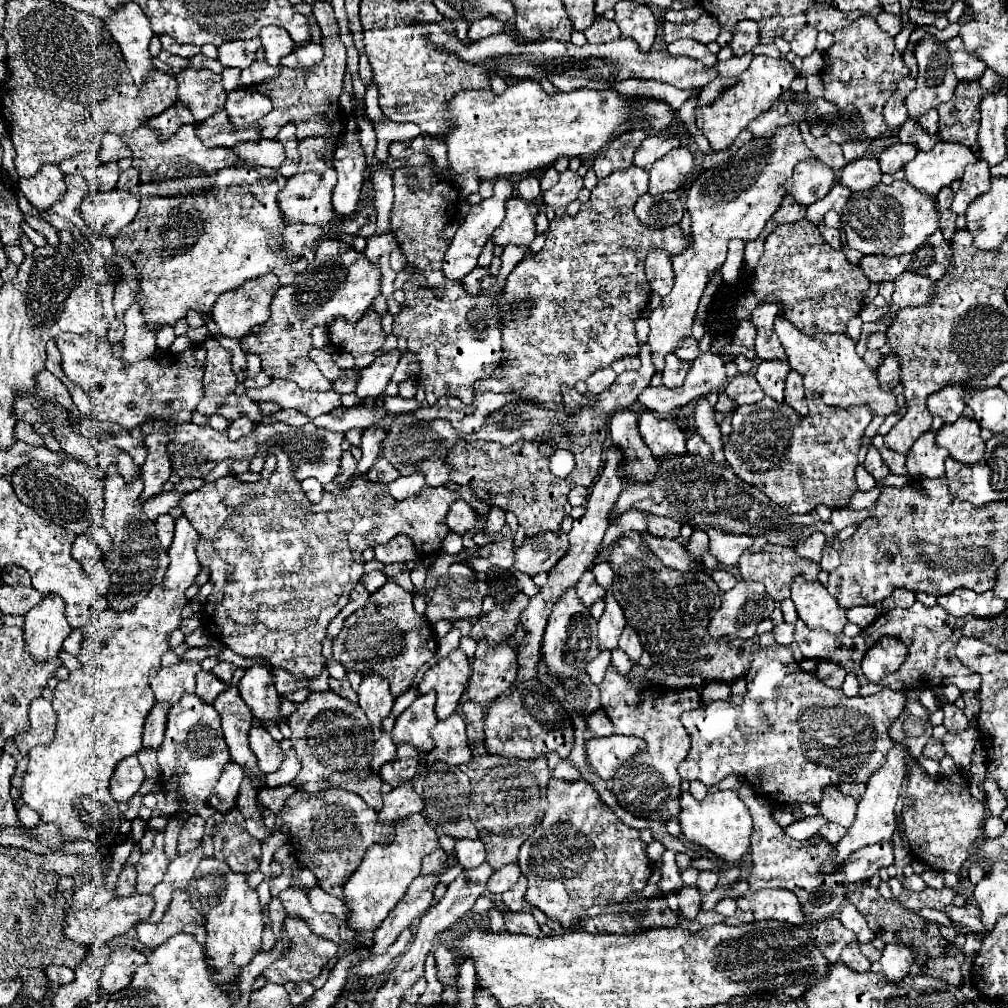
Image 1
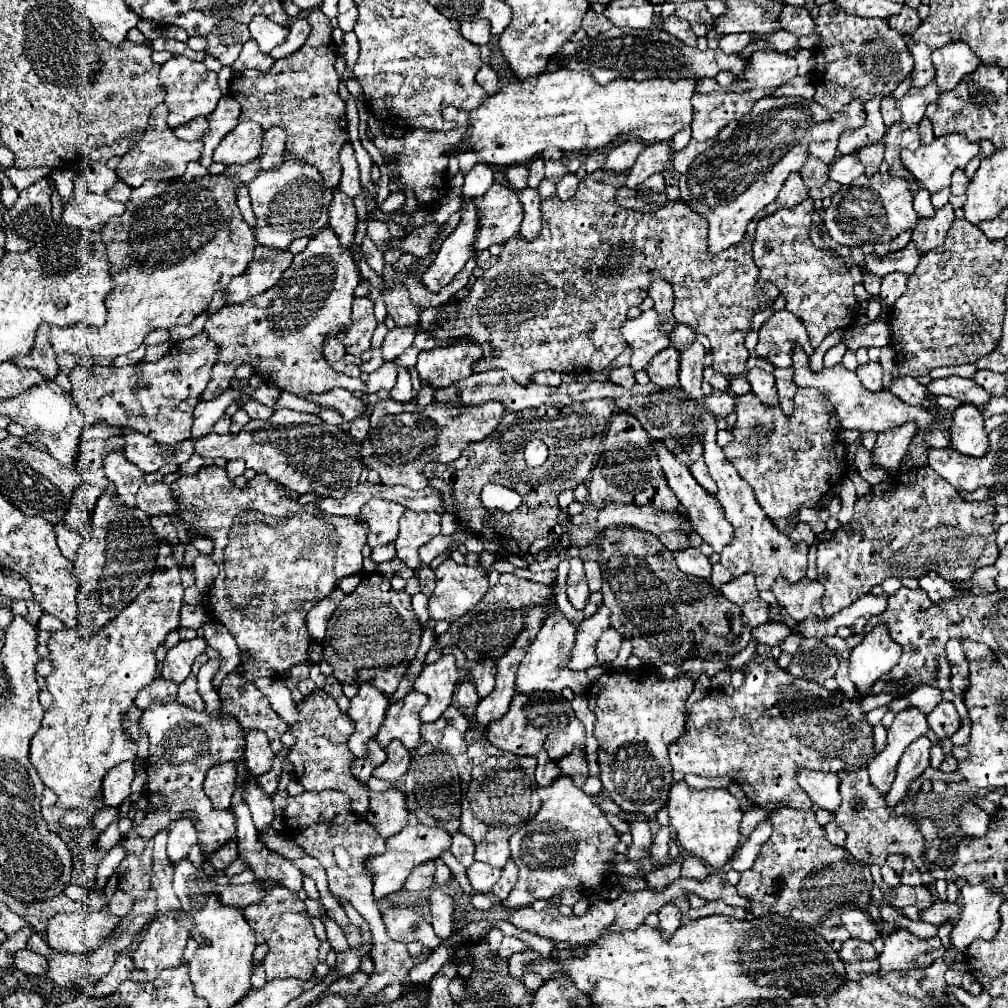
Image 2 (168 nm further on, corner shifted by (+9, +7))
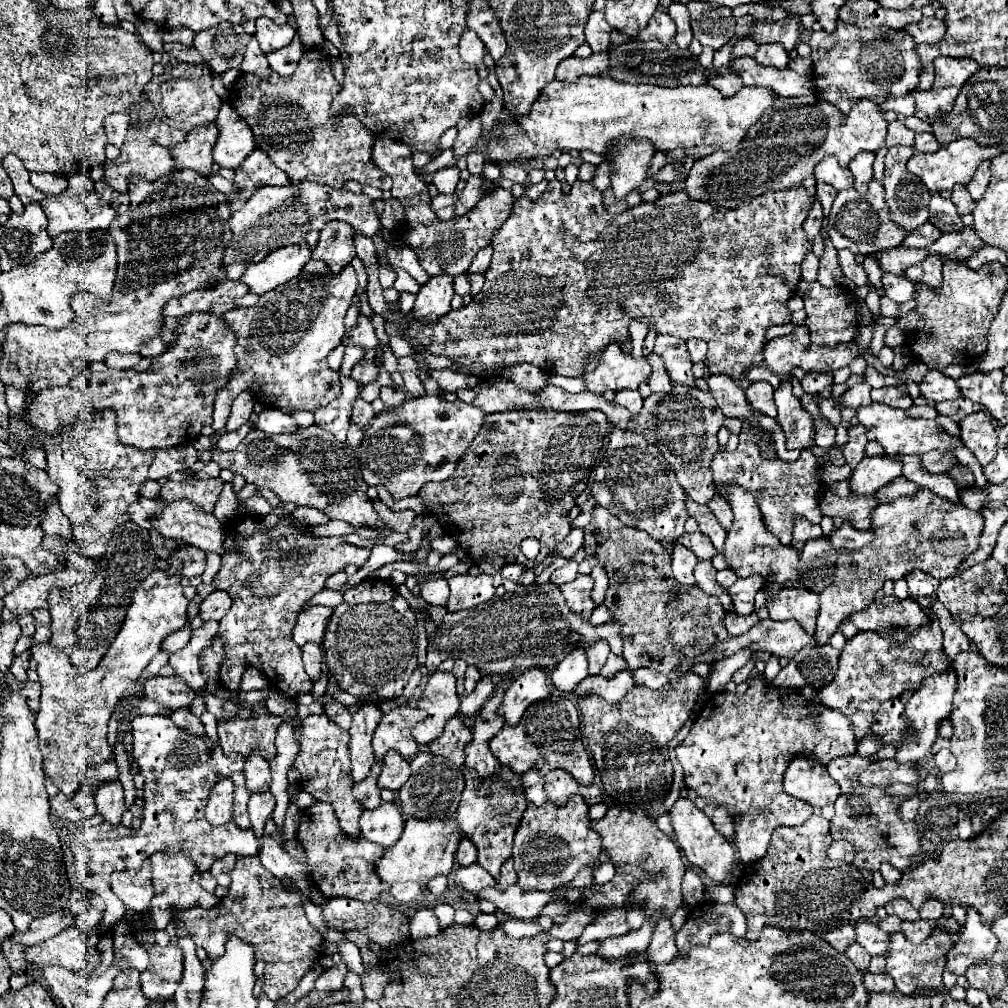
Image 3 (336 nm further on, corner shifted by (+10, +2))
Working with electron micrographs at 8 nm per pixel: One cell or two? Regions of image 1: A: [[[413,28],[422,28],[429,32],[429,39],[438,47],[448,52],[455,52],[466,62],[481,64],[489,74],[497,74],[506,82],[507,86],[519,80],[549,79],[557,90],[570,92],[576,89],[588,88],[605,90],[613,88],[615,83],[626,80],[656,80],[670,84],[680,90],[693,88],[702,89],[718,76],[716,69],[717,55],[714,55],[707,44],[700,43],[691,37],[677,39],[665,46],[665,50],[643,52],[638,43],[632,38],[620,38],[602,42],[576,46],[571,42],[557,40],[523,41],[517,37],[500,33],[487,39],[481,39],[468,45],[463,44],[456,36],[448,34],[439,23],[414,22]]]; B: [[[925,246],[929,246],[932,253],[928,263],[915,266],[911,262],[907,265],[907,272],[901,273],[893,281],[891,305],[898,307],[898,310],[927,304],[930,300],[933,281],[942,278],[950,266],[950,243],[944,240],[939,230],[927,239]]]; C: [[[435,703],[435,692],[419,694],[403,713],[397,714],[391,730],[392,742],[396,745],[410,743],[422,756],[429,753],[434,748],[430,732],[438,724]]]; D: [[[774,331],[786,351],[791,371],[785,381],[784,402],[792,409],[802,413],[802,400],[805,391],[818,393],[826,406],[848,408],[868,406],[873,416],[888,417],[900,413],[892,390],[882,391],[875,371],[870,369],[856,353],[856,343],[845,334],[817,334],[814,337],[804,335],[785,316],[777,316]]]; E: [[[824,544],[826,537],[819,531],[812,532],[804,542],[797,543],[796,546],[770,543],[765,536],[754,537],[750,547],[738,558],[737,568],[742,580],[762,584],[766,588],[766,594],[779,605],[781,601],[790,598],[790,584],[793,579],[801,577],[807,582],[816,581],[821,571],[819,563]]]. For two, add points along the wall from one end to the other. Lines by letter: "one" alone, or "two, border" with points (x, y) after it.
A: two, border (664, 50), (672, 54), (686, 54), (708, 66), (714, 66)
B: two, border (907, 272), (917, 272), (927, 276), (932, 281)
C: one
D: two, border (791, 370), (794, 370), (800, 376), (804, 391)
E: two, border (795, 546), (794, 549), (800, 555), (818, 564)

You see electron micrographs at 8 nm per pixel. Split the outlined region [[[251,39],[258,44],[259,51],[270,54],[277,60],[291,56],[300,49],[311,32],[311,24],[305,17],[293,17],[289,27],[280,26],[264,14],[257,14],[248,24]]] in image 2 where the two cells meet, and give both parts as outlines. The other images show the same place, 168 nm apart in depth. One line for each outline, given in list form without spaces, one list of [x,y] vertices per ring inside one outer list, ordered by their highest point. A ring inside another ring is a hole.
[[[257,14],[248,24],[251,39],[258,44],[259,51],[263,54],[269,54],[273,48],[283,43],[289,35],[287,26],[280,26],[271,21],[264,14]]]
[[[293,17],[292,23],[288,28],[289,35],[285,38],[284,42],[269,52],[270,56],[275,60],[289,57],[293,52],[300,49],[305,44],[312,29],[311,24],[309,24],[305,17],[301,17],[301,20]]]

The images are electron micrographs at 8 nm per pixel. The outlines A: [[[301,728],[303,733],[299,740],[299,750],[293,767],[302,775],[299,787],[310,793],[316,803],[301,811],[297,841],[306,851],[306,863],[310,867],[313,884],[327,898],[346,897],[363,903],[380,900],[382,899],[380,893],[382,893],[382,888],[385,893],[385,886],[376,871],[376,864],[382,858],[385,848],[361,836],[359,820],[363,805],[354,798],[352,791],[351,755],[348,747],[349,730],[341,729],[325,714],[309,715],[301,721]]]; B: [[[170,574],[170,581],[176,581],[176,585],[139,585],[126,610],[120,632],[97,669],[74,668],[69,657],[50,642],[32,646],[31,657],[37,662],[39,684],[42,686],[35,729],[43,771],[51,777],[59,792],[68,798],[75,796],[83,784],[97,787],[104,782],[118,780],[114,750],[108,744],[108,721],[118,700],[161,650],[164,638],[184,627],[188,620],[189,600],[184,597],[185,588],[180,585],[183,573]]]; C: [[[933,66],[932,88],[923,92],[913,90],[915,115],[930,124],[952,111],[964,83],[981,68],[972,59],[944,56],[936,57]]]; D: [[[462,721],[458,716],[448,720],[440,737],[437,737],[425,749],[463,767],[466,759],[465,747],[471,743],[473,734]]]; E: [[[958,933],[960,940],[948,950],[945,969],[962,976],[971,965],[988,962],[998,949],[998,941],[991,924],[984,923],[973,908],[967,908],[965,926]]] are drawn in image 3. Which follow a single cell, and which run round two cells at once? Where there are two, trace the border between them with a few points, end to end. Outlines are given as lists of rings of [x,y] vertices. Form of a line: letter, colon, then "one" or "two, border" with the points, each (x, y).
A: two, border (316, 802), (325, 801), (333, 808), (339, 827), (345, 834), (352, 837), (360, 836)
B: one
C: one
D: one
E: one

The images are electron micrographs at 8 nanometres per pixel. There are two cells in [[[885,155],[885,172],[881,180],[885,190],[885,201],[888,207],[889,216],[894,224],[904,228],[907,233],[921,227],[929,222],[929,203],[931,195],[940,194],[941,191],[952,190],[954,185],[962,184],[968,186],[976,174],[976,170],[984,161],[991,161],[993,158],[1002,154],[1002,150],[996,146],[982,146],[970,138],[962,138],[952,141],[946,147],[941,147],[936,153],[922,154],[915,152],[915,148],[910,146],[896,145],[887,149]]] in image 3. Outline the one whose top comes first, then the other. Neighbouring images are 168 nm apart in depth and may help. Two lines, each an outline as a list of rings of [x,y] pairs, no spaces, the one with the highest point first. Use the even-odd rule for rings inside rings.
[[[962,138],[952,141],[946,147],[941,147],[936,153],[922,154],[915,152],[908,160],[907,169],[912,174],[920,177],[920,180],[933,194],[940,194],[941,191],[952,190],[954,185],[962,184],[968,186],[976,174],[976,170],[984,161],[991,161],[1002,154],[1002,150],[996,146],[982,146],[970,138]]]
[[[896,145],[887,149],[885,155],[885,172],[881,180],[885,190],[885,201],[889,216],[894,224],[904,228],[907,233],[929,222],[929,203],[933,195],[928,187],[922,183],[920,177],[907,169],[908,160],[915,154],[915,148]]]

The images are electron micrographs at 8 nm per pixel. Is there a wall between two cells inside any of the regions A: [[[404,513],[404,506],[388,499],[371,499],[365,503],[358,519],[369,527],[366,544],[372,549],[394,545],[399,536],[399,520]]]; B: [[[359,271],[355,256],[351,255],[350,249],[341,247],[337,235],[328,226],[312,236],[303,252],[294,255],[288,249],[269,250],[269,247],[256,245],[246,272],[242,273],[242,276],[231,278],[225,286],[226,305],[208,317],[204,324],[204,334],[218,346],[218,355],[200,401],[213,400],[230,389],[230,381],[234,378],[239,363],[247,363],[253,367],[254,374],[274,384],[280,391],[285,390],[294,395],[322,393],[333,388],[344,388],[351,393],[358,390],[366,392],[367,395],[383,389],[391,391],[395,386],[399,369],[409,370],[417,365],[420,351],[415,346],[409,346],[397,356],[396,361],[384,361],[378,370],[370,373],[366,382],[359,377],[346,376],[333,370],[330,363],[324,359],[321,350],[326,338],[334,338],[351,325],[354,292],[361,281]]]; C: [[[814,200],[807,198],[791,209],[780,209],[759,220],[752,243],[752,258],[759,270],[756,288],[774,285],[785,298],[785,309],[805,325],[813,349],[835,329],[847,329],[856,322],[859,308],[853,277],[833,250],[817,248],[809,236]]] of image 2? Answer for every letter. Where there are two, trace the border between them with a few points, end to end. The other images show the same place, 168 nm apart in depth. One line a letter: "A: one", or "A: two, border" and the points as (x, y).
A: one
B: two, border (294, 255), (275, 285), (258, 295), (250, 297), (243, 303), (226, 305)
C: one

